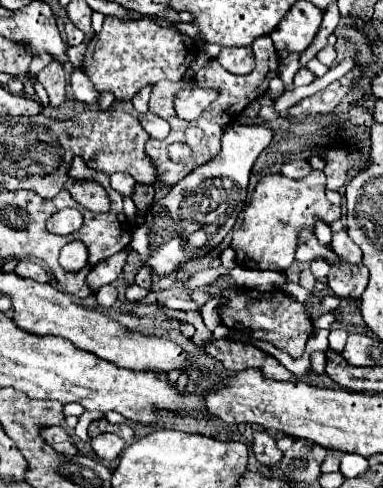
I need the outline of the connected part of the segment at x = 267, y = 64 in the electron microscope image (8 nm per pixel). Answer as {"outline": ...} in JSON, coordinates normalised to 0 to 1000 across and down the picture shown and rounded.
{"outline":[[[689,72],[679,80],[668,80],[658,88],[658,105],[668,117],[668,141],[648,154],[606,154],[595,150],[564,121],[548,121],[507,158],[501,174],[507,178],[533,178],[533,182],[569,182],[574,199],[527,232],[527,240],[507,244],[507,248],[475,248],[460,240],[454,232],[454,199],[460,186],[475,182],[475,166],[449,170],[449,166],[413,166],[397,178],[392,191],[392,207],[386,207],[386,227],[397,227],[402,236],[433,244],[444,252],[444,277],[423,289],[386,289],[381,293],[381,318],[397,326],[402,342],[407,342],[407,371],[428,375],[428,379],[460,379],[470,367],[480,367],[501,346],[512,346],[517,338],[533,338],[538,330],[548,330],[559,318],[569,318],[574,309],[574,281],[585,273],[585,264],[595,260],[595,252],[616,240],[616,232],[668,207],[679,195],[689,195],[700,186],[700,170],[710,158],[726,154],[726,109],[710,92],[705,72]]]}

